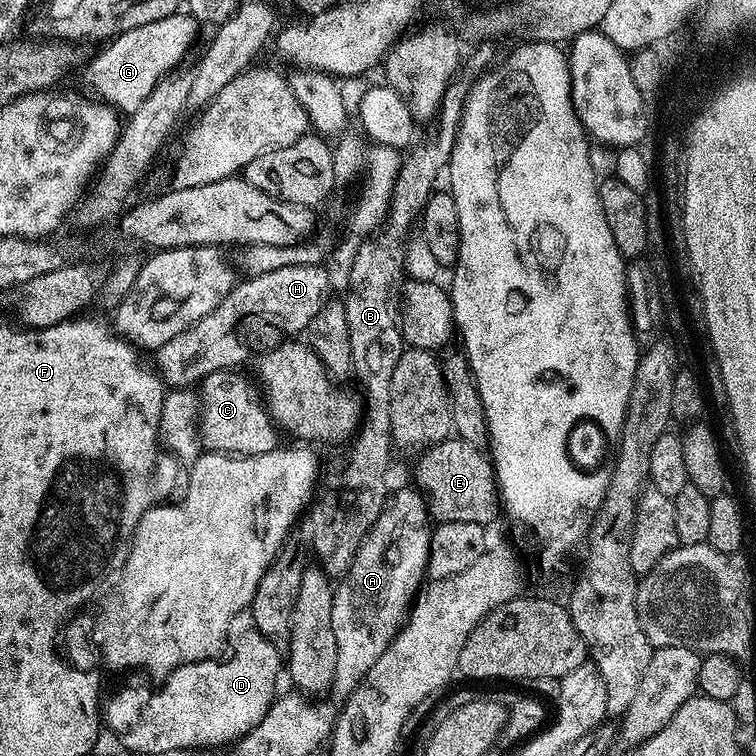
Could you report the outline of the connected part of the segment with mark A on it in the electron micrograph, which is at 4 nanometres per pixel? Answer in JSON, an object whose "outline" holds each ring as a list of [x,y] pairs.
{"outline":[[[404,488],[389,499],[360,543],[360,549],[351,557],[348,581],[333,591],[330,622],[338,646],[338,662],[330,688],[340,698],[347,698],[374,662],[382,658],[425,583],[428,553],[432,549],[432,528],[428,524],[430,509],[425,497],[416,492]]]}

